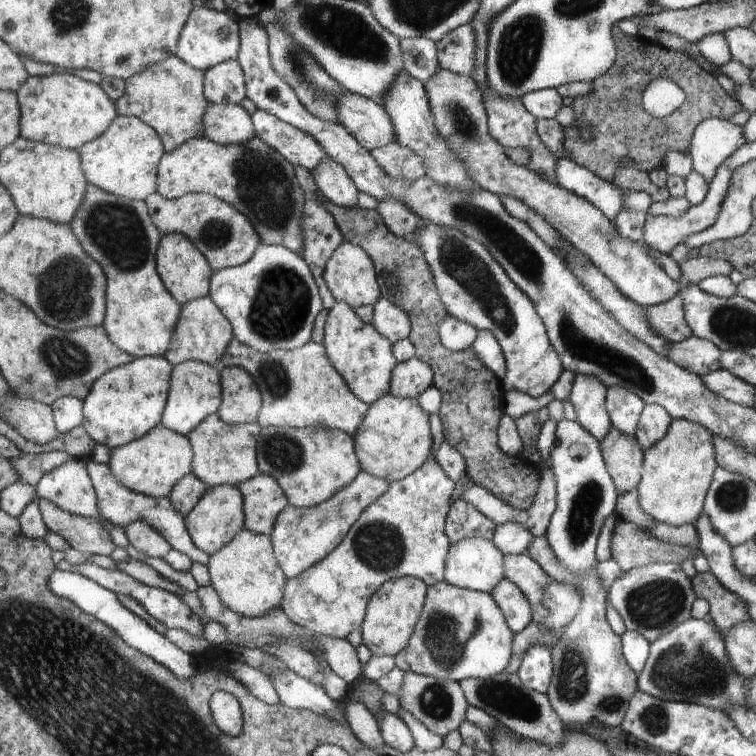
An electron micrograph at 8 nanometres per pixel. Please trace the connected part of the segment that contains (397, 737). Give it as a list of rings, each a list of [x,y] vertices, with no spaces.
[[[385,711],[378,720],[378,727],[389,746],[404,753],[417,748],[411,729],[399,715]]]

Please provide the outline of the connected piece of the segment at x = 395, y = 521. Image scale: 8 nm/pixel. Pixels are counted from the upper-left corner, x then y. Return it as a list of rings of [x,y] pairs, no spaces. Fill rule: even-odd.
[[[433,458],[403,480],[390,481],[388,492],[364,510],[343,542],[327,558],[305,570],[299,577],[288,579],[280,608],[293,622],[311,630],[313,634],[347,639],[349,634],[363,626],[369,601],[387,581],[415,577],[428,583],[429,587],[443,581],[453,543],[446,531],[453,492],[455,482]]]

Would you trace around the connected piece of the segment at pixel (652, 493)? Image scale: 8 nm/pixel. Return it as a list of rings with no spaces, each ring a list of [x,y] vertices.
[[[671,419],[664,435],[642,452],[640,479],[635,488],[641,510],[659,523],[693,524],[702,512],[715,467],[712,434],[693,421]]]

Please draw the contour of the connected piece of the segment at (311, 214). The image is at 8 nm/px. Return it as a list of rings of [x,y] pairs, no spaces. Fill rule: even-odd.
[[[296,167],[296,173],[298,181],[304,191],[306,202],[306,213],[303,222],[304,253],[302,254],[302,257],[305,259],[305,262],[308,262],[313,276],[316,278],[317,286],[319,287],[320,295],[324,302],[324,308],[331,310],[338,302],[333,296],[333,293],[329,290],[324,274],[329,259],[335,254],[337,248],[340,247],[340,244],[343,244],[345,237],[340,231],[340,227],[336,223],[336,218],[333,216],[332,211],[327,210],[327,207],[322,203],[321,198],[318,197],[318,184],[316,183],[313,173],[305,167]]]

